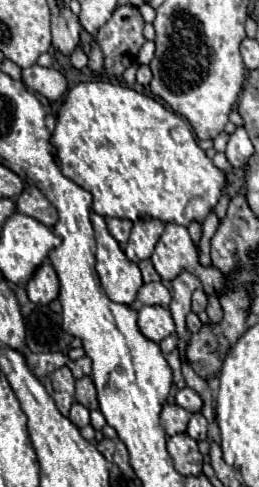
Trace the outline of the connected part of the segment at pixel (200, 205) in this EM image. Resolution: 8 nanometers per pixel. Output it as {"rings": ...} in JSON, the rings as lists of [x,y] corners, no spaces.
{"rings":[[[79,82],[69,88],[57,112],[51,144],[55,146],[63,174],[91,192],[91,208],[99,216],[129,218],[133,222],[139,218],[159,218],[165,224],[175,222],[187,226],[191,220],[205,220],[209,210],[217,204],[225,184],[225,174],[197,146],[191,124],[185,118],[171,112],[151,96],[139,94],[121,84]]]}

